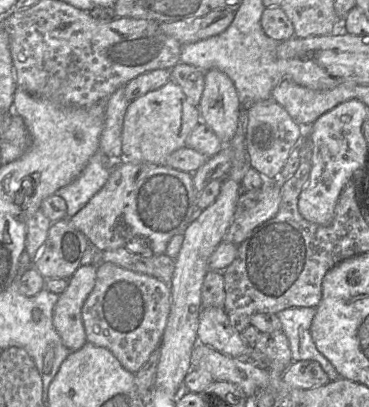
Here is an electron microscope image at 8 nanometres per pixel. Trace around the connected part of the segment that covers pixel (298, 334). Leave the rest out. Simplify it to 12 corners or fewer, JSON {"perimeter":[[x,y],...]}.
{"perimeter":[[314,307],[278,312],[294,362],[318,362],[330,381],[342,378],[311,336]]}

